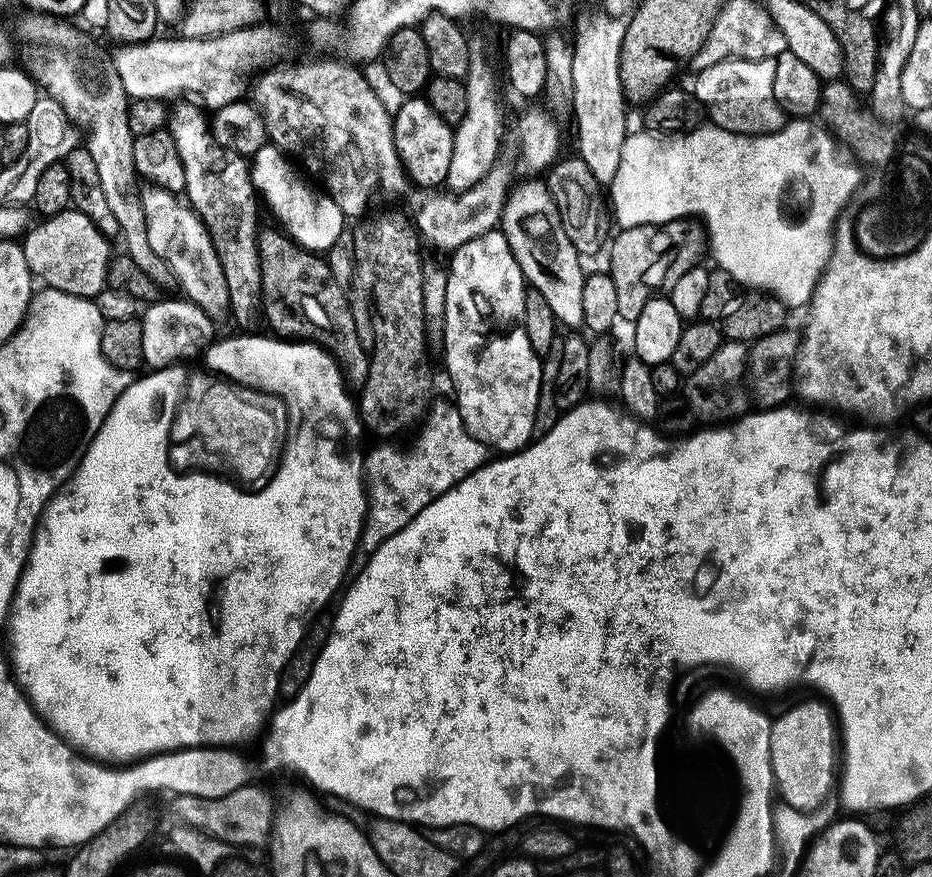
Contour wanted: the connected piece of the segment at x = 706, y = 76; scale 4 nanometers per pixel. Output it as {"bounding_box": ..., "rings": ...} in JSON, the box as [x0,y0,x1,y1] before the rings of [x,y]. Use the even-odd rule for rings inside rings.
{"bounding_box":[694,59,779,136],"rings":[[[775,59],[723,60],[709,68],[699,69],[696,75],[694,95],[706,109],[706,116],[717,128],[725,128],[743,136],[757,136],[761,133],[762,120],[770,119],[779,111],[779,104],[773,96]]]}

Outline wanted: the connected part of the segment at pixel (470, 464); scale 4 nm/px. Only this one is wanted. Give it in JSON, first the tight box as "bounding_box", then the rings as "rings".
{"bounding_box":[348,399,490,577],"rings":[[[433,399],[422,417],[419,428],[420,433],[417,434],[416,441],[413,442],[409,452],[392,444],[396,442],[380,442],[380,445],[372,453],[369,451],[364,457],[364,482],[368,497],[368,513],[364,516],[364,528],[360,531],[360,542],[356,545],[352,561],[348,563],[349,577],[360,576],[365,562],[368,561],[369,556],[374,554],[374,550],[378,550],[378,546],[382,546],[382,542],[386,542],[386,538],[398,534],[398,530],[405,528],[423,508],[430,506],[430,502],[434,502],[439,496],[446,494],[446,490],[450,490],[455,484],[465,480],[471,472],[477,472],[479,468],[483,468],[485,464],[489,463],[490,449],[488,445],[478,442],[478,438],[470,435],[464,425],[460,409],[451,399]]]}

